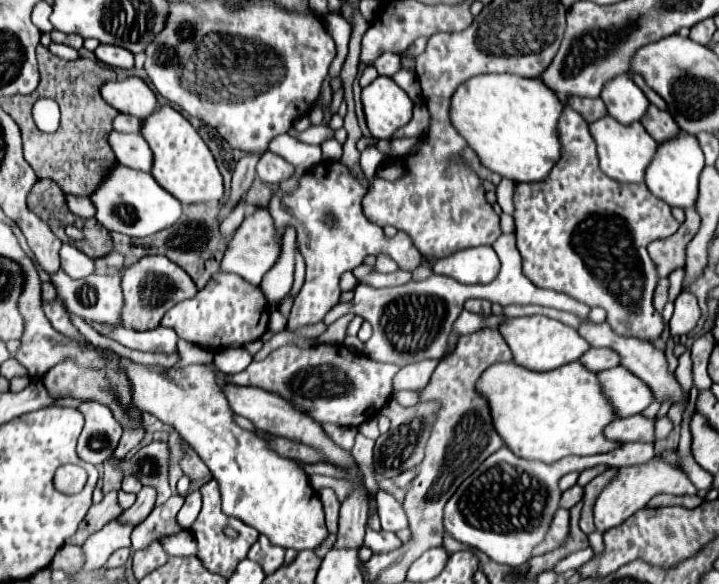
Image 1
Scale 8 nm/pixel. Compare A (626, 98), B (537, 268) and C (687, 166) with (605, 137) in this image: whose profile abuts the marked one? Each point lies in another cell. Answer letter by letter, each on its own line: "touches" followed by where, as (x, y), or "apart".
A: touches (621, 122)
B: touches (599, 165)
C: touches (649, 162)

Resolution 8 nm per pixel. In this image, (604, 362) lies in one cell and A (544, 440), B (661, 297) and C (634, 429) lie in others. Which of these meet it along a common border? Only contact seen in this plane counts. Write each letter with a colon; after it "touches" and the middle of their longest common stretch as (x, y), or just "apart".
A: touches (586, 368)
B: apart
C: apart

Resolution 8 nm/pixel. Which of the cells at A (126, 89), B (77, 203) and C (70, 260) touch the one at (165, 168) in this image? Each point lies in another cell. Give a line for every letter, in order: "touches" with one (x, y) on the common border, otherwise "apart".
A: touches (150, 114)
B: apart
C: apart

